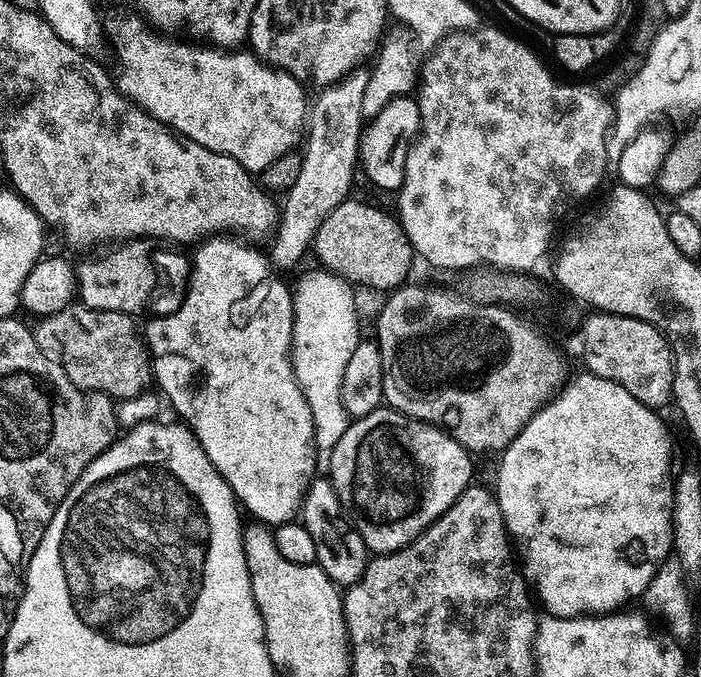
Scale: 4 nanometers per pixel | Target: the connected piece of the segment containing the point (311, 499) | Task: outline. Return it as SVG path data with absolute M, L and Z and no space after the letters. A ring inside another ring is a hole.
M313 479L308 487L308 493L304 495L302 523L306 530L310 530L310 538L314 538L316 563L319 564L321 570L337 586L347 586L358 582L358 578L362 578L370 553L362 534L346 515L345 501L340 499L340 494L331 479L320 479ZM344 512L346 517L344 517Z

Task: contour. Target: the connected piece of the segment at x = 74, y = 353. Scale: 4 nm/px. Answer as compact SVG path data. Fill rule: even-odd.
M73 302L68 307L58 310L58 314L50 314L35 325L36 341L42 346L42 354L50 358L50 362L58 362L62 370L81 390L104 392L117 401L132 399L145 391L153 383L152 366L141 333L131 315L126 312L111 312L110 310L94 310L79 302Z

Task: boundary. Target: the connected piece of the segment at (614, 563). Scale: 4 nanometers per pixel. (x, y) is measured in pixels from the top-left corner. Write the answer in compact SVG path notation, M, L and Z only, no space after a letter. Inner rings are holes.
M587 370L581 371L581 373L581 376L576 376L573 380L571 377L571 379L561 387L560 391L557 392L539 412L534 414L534 418L530 418L530 422L520 431L518 438L514 438L514 442L510 442L510 446L504 449L502 455L499 457L499 460L501 459L500 469L496 472L496 484L494 483L496 501L502 510L502 518L508 527L508 534L514 545L515 551L518 553L519 559L522 561L524 578L534 589L535 595L538 597L542 608L542 603L544 603L545 609L543 608L543 611L554 616L598 616L631 605L628 603L630 603L635 596L636 599L643 597L646 586L650 586L650 578L656 576L656 571L660 569L661 564L669 559L670 553L672 552L672 485L674 483L674 467L672 468L672 436L668 433L668 428L664 425L663 418L660 417L661 413L655 408L647 408L645 404L638 402L638 398L634 398L634 394L630 394L630 390L626 390L618 382L610 382L610 378L598 378L594 373Z

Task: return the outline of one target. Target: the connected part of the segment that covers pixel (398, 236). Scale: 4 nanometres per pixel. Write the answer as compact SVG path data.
M355 198L344 200L330 211L312 240L311 251L320 259L321 269L340 276L353 286L377 288L381 294L401 287L411 277L408 275L414 261L412 247L399 219Z

